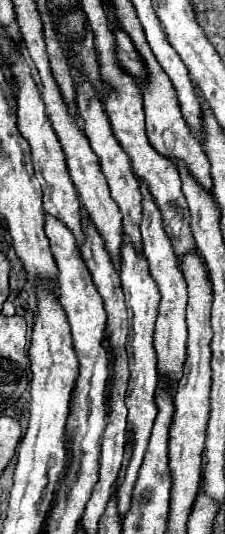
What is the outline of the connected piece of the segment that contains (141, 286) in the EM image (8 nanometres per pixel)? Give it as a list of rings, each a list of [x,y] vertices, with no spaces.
[[[123,236],[123,246],[121,246],[121,268],[119,268],[119,276],[121,276],[121,284],[123,284],[123,292],[125,292],[125,302],[127,302],[127,310],[129,310],[129,334],[127,334],[127,352],[129,352],[129,370],[131,370],[131,380],[129,380],[129,388],[127,388],[127,408],[129,408],[129,424],[131,430],[135,434],[135,446],[133,446],[133,458],[127,466],[127,476],[121,484],[121,488],[117,490],[117,498],[119,498],[119,512],[121,516],[127,514],[129,510],[129,498],[131,498],[131,490],[135,486],[137,480],[137,472],[141,468],[145,450],[147,450],[147,442],[149,442],[149,434],[153,428],[153,420],[157,416],[157,406],[153,402],[155,396],[155,388],[157,388],[157,380],[159,380],[159,372],[157,372],[157,356],[155,356],[155,348],[153,348],[153,332],[155,332],[155,320],[157,320],[157,306],[161,302],[161,294],[157,290],[157,284],[153,282],[153,278],[149,278],[149,264],[145,262],[143,254],[137,254],[137,250],[133,250],[133,246],[129,246],[129,238]]]

